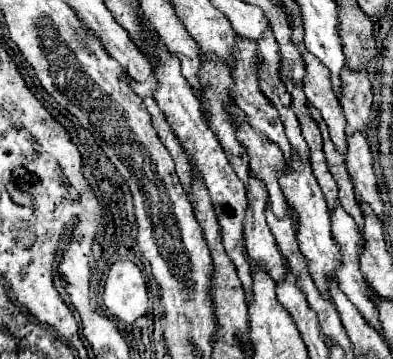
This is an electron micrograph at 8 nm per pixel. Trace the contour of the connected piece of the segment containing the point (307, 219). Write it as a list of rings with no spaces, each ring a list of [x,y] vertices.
[[[294,153],[296,163],[288,169],[286,175],[280,177],[280,185],[286,193],[286,199],[292,203],[292,207],[296,207],[296,213],[300,215],[300,227],[296,233],[300,251],[304,253],[304,257],[308,259],[310,271],[312,271],[312,279],[316,283],[316,287],[320,289],[322,297],[332,301],[330,297],[330,283],[336,279],[336,269],[340,267],[342,255],[340,255],[340,245],[336,243],[334,235],[332,235],[332,221],[330,221],[330,211],[326,207],[326,199],[324,193],[320,191],[320,185],[312,173],[310,167],[304,167],[304,163],[300,163],[300,157]]]

